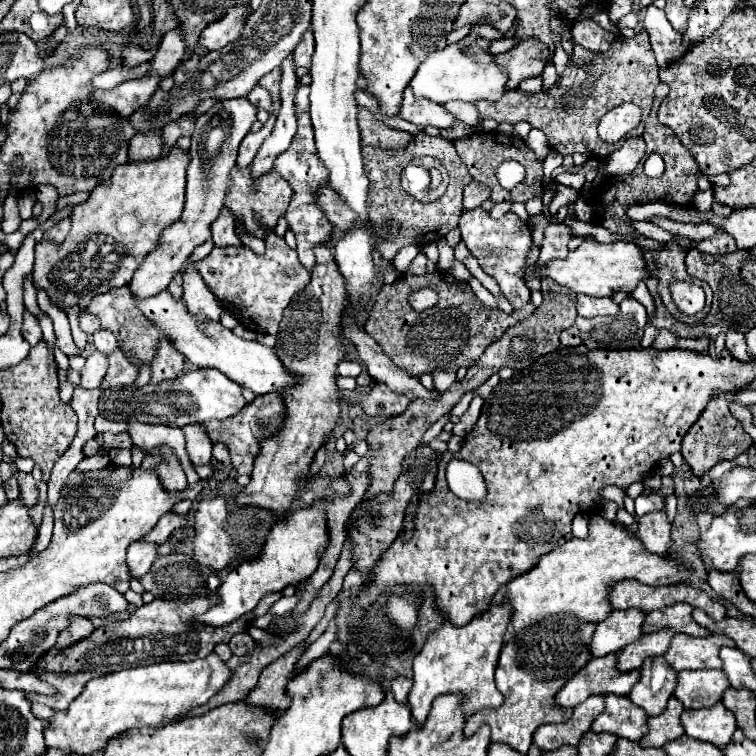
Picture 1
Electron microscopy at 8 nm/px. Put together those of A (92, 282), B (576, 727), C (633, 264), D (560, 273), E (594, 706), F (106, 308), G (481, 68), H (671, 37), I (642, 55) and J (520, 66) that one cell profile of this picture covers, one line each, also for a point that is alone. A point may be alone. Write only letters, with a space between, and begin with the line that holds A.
A
B E
C D
F
G
H
I
J

